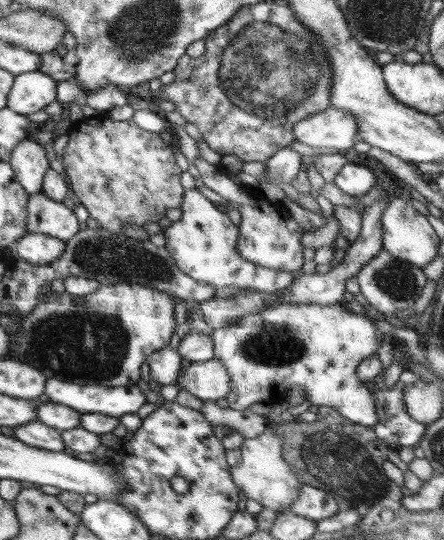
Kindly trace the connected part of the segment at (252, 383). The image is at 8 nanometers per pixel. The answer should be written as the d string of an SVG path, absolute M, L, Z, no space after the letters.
M278 303L274 307L268 307L262 310L261 314L246 315L237 318L234 322L223 326L219 329L214 329L211 337L214 349L214 358L217 358L226 368L230 375L230 392L225 396L229 402L229 408L231 410L246 411L249 408L253 408L256 403L263 403L264 400L274 400L274 385L278 386L278 396L286 396L286 392L290 390L290 386L300 386L302 390L305 390L307 400L310 400L311 404L316 406L328 406L335 409L339 414L348 418L352 422L363 424L364 426L375 425L377 421L375 400L373 393L366 387L366 382L361 381L356 374L358 363L361 360L367 359L371 356L378 356L376 353L380 344L382 344L382 333L374 323L372 323L369 317L364 317L360 313L356 314L350 310L344 310L340 304L334 305L315 305L315 304L302 304L302 303Z

